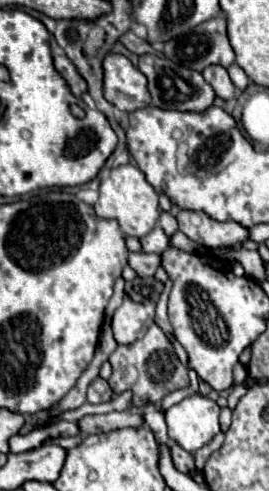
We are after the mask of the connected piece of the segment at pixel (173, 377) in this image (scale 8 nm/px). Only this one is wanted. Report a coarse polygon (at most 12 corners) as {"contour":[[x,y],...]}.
{"contour":[[157,324],[109,356],[113,392],[133,408],[189,384]]}

